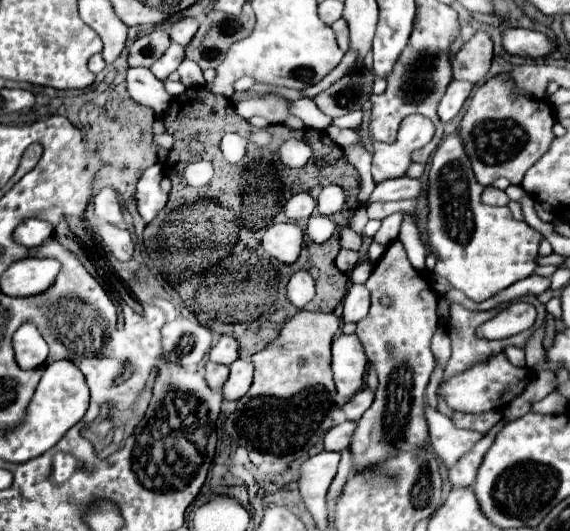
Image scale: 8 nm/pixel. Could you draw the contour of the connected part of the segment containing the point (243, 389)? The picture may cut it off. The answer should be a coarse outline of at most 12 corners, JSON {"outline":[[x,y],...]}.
{"outline":[[248,359],[230,365],[230,377],[222,387],[226,401],[246,395],[254,365]]}

